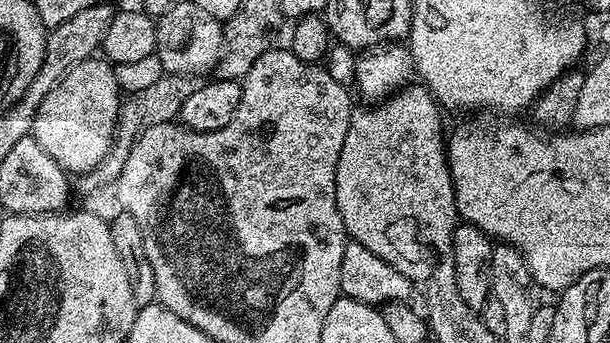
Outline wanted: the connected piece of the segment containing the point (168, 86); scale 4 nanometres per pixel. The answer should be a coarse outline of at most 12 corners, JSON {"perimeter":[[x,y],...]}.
{"perimeter":[[164,75],[119,106],[115,140],[78,178],[91,193],[118,181],[147,126],[175,121],[190,76]]}

